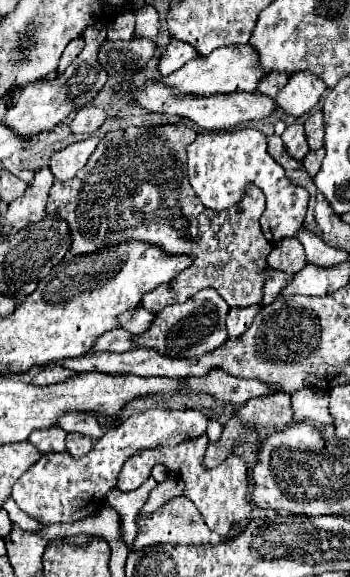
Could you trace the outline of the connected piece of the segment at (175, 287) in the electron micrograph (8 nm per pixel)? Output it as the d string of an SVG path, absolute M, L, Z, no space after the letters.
M184 123L178 125L162 125L162 127L128 127L106 133L106 137L98 143L94 155L88 159L86 167L76 173L70 181L56 181L50 189L48 197L48 215L64 217L72 229L72 247L70 253L82 255L88 251L96 251L108 247L110 243L144 239L160 245L166 253L192 255L192 265L178 273L170 283L160 285L160 311L174 303L186 303L198 291L212 287L220 293L220 297L230 307L250 307L262 303L264 289L264 271L270 269L266 263L268 253L272 251L272 243L268 243L260 231L260 215L264 213L266 201L258 187L250 187L246 199L238 203L238 207L230 207L228 211L214 213L206 209L196 197L192 185L188 185L186 177L186 147L194 141L194 129Z

